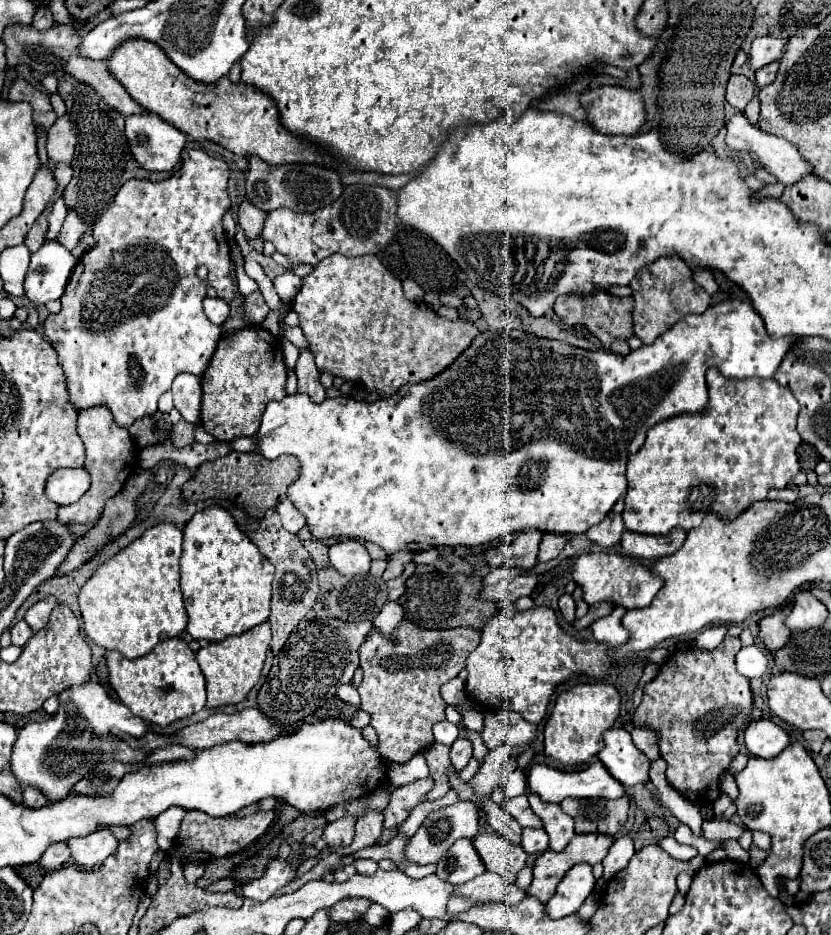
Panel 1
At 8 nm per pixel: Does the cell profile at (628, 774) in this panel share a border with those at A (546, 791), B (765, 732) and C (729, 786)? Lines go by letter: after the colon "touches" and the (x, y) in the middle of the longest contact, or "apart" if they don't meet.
A: touches (611, 773)
B: apart
C: apart

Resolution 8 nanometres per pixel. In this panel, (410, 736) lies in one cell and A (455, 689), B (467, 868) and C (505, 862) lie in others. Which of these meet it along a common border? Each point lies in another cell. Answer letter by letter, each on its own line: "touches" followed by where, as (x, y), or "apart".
A: touches (440, 689)
B: apart
C: apart

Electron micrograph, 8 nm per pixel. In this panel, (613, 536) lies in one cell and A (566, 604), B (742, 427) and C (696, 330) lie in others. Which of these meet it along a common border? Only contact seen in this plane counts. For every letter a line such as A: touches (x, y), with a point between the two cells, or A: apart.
A: apart
B: touches (622, 511)
C: touches (605, 516)

